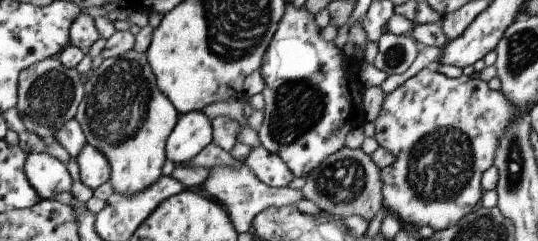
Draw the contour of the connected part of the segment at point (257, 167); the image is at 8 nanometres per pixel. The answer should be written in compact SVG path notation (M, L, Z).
M262 145L251 148L251 154L246 158L245 164L260 181L273 188L286 187L295 178L280 156L266 151Z

